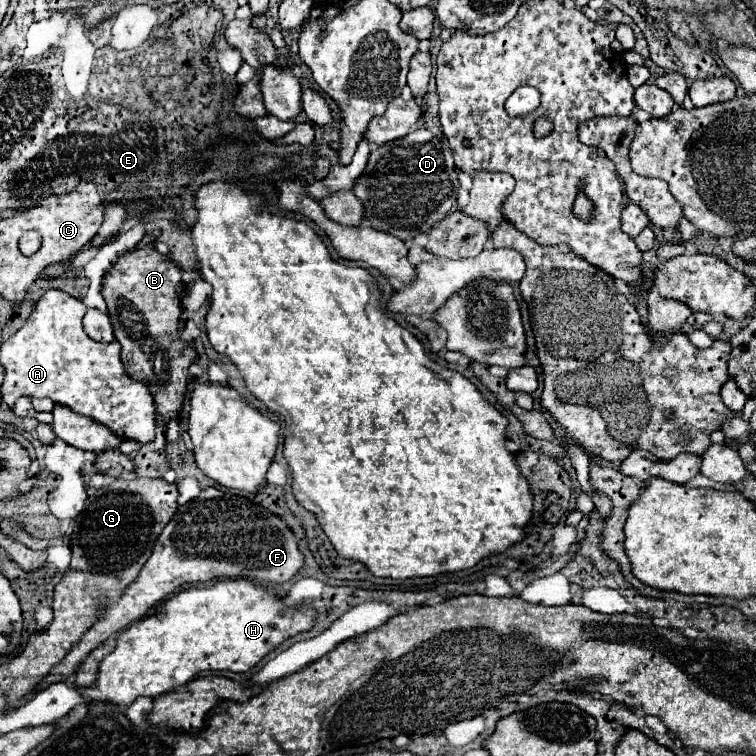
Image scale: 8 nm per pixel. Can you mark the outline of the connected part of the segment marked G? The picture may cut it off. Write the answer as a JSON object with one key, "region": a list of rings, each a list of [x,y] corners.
{"region":[[[116,479],[100,491],[90,491],[82,513],[76,517],[72,531],[72,563],[70,569],[112,575],[120,583],[120,591],[136,579],[152,549],[148,549],[172,519],[178,505],[176,483],[162,479]]]}

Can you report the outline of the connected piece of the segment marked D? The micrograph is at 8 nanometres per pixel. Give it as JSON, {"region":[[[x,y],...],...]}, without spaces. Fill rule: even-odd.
{"region":[[[424,127],[376,147],[370,153],[364,173],[352,187],[364,205],[364,223],[372,229],[392,233],[402,241],[410,241],[440,223],[456,207],[458,189],[454,155],[446,139]]]}

